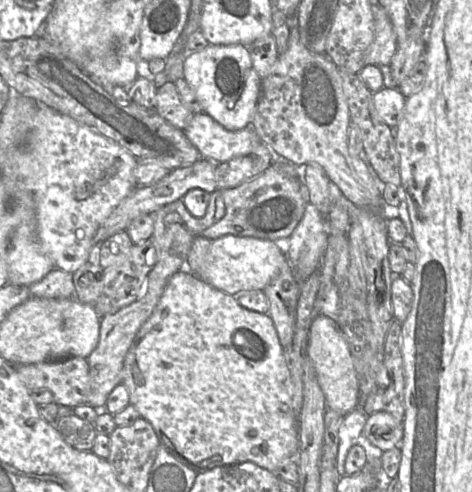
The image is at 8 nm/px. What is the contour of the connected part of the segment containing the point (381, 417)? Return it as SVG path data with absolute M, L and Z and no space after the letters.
M385 411L368 415L362 431L367 442L382 452L394 447L400 448L403 433L403 423Z

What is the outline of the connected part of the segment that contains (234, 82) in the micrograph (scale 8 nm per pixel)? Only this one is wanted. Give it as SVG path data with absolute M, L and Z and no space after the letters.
M209 44L202 51L189 53L184 60L183 75L195 92L203 113L228 131L251 126L262 79L253 67L247 46Z

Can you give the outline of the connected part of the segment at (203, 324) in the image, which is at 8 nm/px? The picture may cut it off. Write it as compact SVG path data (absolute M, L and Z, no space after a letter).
M180 270L170 277L155 310L136 334L124 360L122 382L129 392L130 404L135 407L140 417L152 425L160 445L165 446L175 459L197 474L215 467L243 462L252 462L274 473L281 463L294 460L298 453L298 421L292 404L290 370L271 318L268 314L241 307L235 297L213 288L187 270Z

